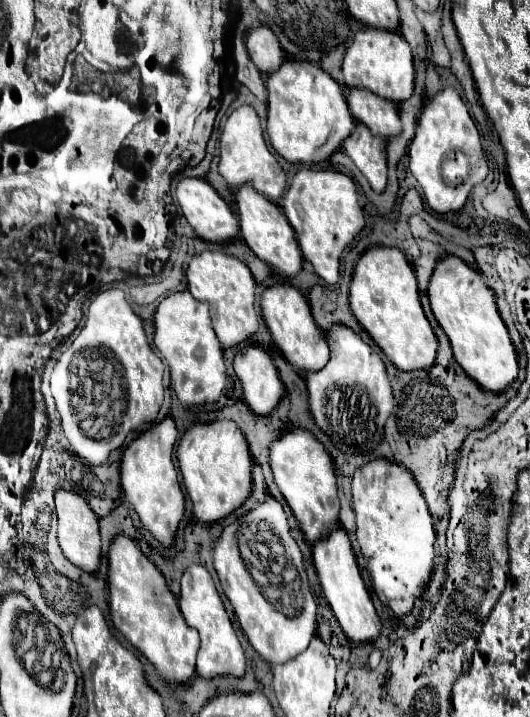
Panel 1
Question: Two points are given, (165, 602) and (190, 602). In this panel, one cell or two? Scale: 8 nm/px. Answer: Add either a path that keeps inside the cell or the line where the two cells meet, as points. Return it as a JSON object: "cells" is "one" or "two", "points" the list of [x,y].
{"cells":"two","points":[[178,597],[178,605],[185,622],[190,627],[193,627],[193,630],[198,631],[201,639],[197,654],[196,673]]}

